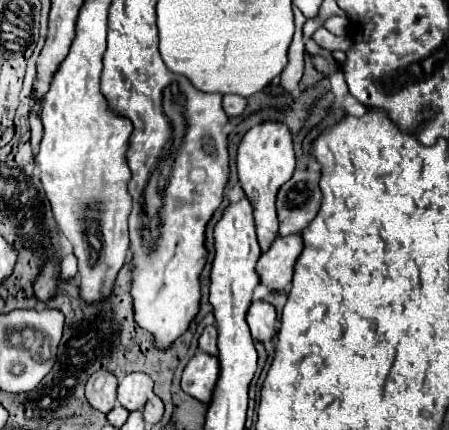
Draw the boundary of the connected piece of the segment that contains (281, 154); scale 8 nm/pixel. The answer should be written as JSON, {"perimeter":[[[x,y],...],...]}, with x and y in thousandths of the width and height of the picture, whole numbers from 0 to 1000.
{"perimeter":[[[577,284],[555,298],[528,344],[528,400],[532,423],[563,474],[568,488],[568,530],[581,581],[590,586],[617,549],[617,493],[612,493],[612,456],[617,442],[653,409],[657,395],[657,353],[653,353],[653,316],[639,288],[630,284]]]}

